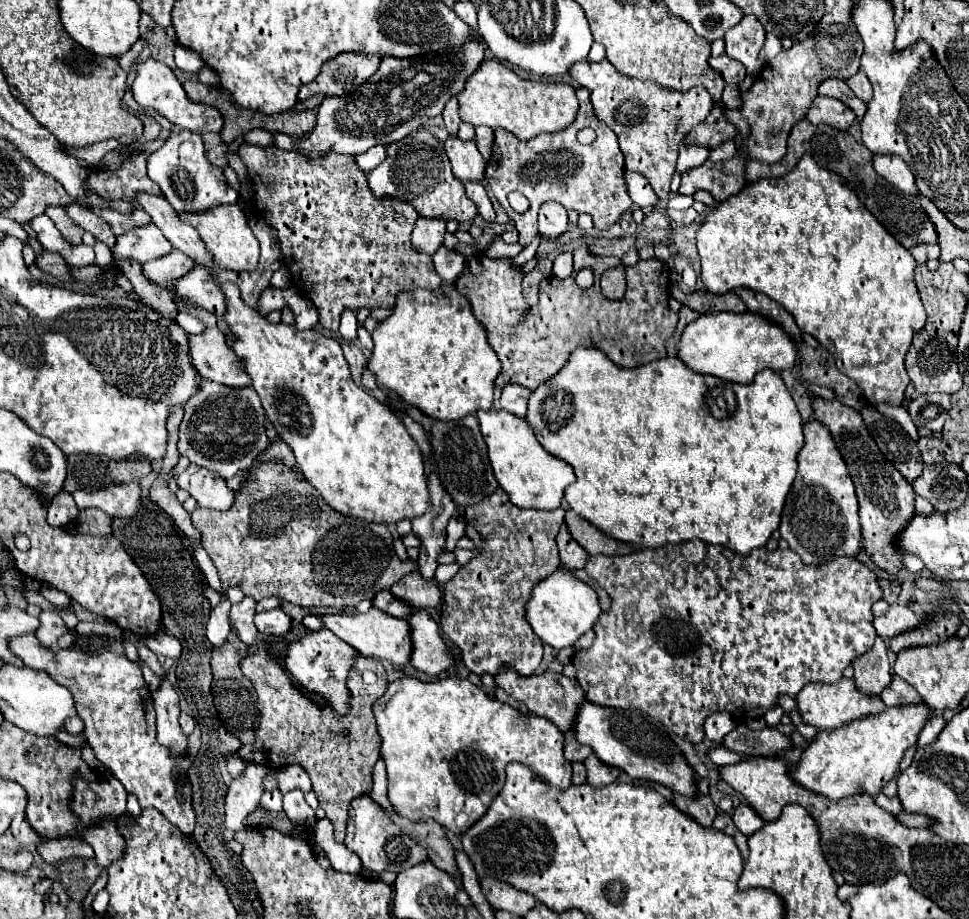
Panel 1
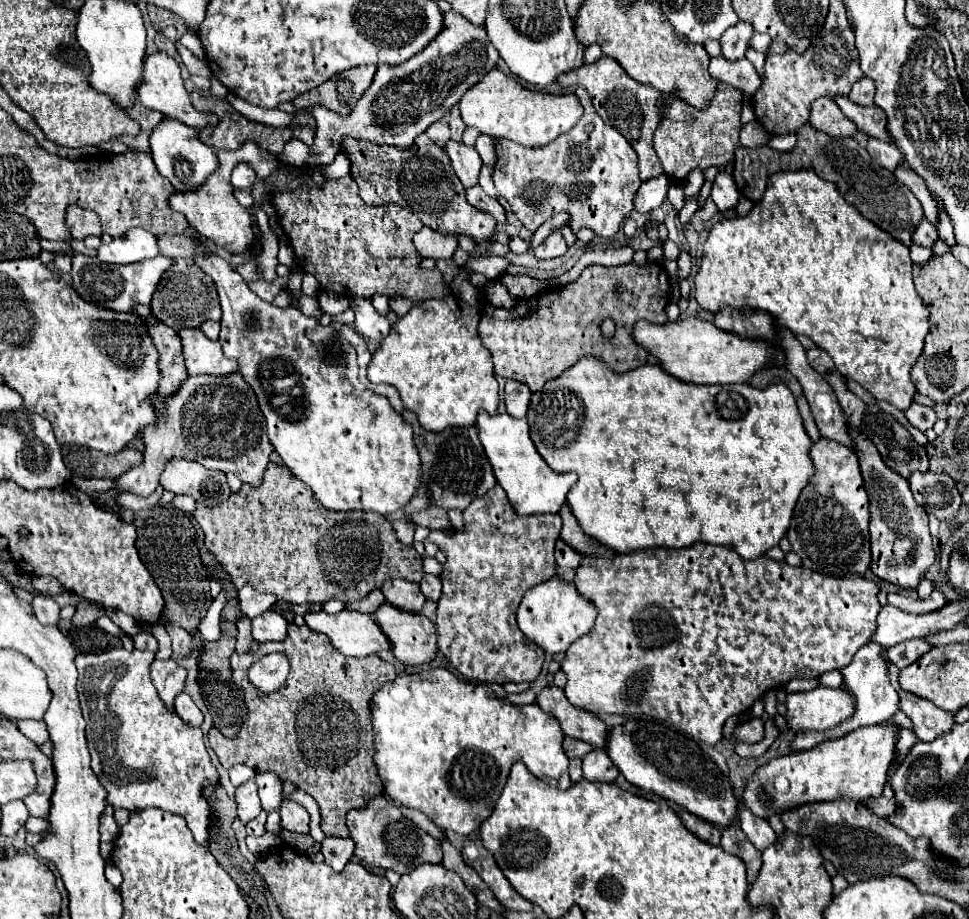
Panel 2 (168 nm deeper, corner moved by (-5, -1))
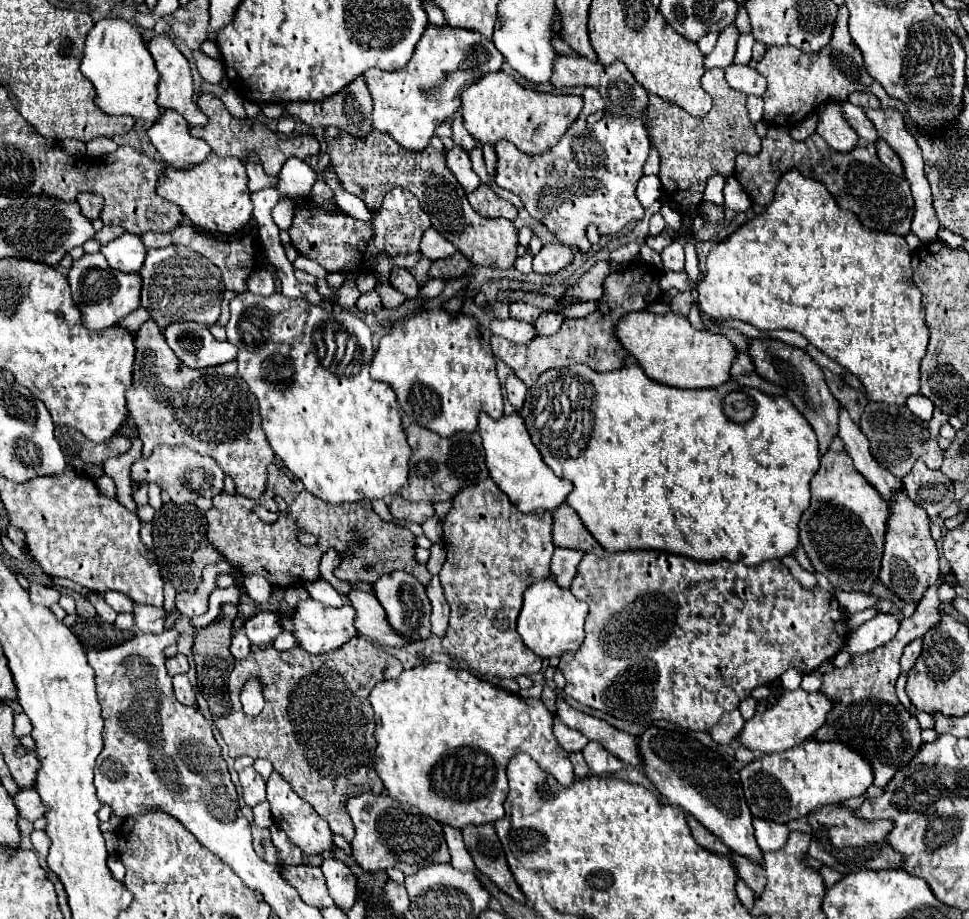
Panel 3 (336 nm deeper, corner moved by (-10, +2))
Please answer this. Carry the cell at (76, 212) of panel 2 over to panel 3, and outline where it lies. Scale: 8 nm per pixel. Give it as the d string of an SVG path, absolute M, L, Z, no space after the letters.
M80 192L76 196L80 208L82 208L82 214L88 218L88 220L96 220L100 216L100 210L102 210L102 196L98 194L92 194L92 192Z

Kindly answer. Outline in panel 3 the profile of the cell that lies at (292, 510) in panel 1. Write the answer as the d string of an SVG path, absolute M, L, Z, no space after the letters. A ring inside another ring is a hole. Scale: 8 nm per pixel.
M276 464L268 466L268 488L262 494L260 500L248 500L246 496L240 494L226 494L220 492L220 496L214 496L214 506L206 512L208 518L208 542L232 564L232 568L236 568L240 574L262 574L272 586L288 586L288 584L300 584L300 582L314 582L320 578L318 566L320 566L320 558L328 548L336 548L342 554L342 564L338 566L336 576L340 580L348 580L348 582L370 582L374 584L380 576L390 574L394 570L404 570L414 574L424 586L432 580L432 574L428 572L428 568L424 564L418 564L414 558L414 536L410 530L400 528L392 522L384 522L370 506L370 500L360 500L360 502L352 502L352 504L326 504L324 500L318 500L314 494L306 492L306 488L302 488L300 480L292 480L288 478ZM274 496L284 498L284 502L288 504L286 514L282 514L274 502ZM254 504L262 504L268 510L278 514L278 520L274 524L266 524L262 522L254 512L252 506ZM298 532L310 532L318 536L318 544L316 546L302 546L298 542Z

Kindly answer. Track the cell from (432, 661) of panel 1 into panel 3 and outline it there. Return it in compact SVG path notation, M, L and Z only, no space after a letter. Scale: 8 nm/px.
M354 586L346 594L346 598L350 600L352 608L356 610L354 626L358 628L360 636L370 638L370 640L380 642L380 644L394 646L394 648L400 648L400 646L406 644L406 640L390 628L390 624L386 620L386 614L384 614L378 598L372 592L362 592Z

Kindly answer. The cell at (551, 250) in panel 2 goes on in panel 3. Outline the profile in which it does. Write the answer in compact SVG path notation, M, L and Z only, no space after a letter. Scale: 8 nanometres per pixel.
M544 244L540 254L534 256L534 272L536 274L556 274L564 270L572 262L574 254L564 244Z

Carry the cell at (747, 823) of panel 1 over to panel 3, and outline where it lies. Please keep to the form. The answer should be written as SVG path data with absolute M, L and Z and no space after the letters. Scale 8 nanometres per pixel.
M754 818L754 830L756 830L756 840L762 852L782 848L790 834L786 824L774 824L770 820L758 820L758 818Z

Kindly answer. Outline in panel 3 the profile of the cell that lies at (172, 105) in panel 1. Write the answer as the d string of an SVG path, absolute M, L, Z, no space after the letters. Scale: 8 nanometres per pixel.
M156 34L148 42L148 52L152 54L152 58L156 62L156 70L160 74L160 80L158 80L158 106L176 110L180 116L184 116L188 120L188 126L204 126L206 116L196 106L194 82L192 82L190 66L188 66L188 60L184 58L184 54L174 46L174 42L168 36L160 36L160 34Z

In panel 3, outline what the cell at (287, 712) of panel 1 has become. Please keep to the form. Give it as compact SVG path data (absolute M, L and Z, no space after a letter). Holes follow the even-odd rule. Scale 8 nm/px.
M366 638L348 640L342 648L324 654L310 654L298 646L278 652L272 646L268 648L254 648L248 658L236 662L230 680L228 680L228 698L230 698L230 712L224 716L216 716L214 724L218 726L224 742L230 748L230 756L252 756L266 758L274 764L274 768L284 776L286 782L294 788L294 792L312 804L312 808L330 824L334 834L344 836L346 842L354 838L354 824L346 812L346 802L350 796L362 792L376 792L384 790L382 780L374 770L374 712L368 702L368 692L382 680L398 678L402 672L402 664L398 658L386 654L378 646L374 646ZM248 678L258 678L262 682L264 694L264 710L256 718L248 718L242 714L240 706L240 690Z

